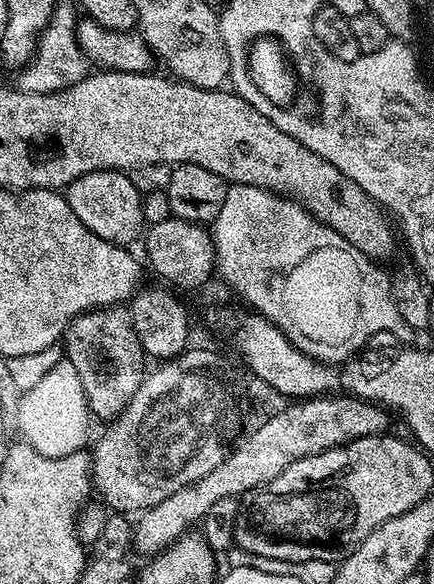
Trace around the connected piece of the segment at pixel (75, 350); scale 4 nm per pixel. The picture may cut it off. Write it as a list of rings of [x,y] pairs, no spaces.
[[[117,305],[77,315],[67,325],[66,342],[65,358],[77,368],[77,376],[81,376],[88,410],[96,419],[115,419],[127,407],[137,388],[141,388],[145,377],[143,345],[133,328],[130,309]]]

